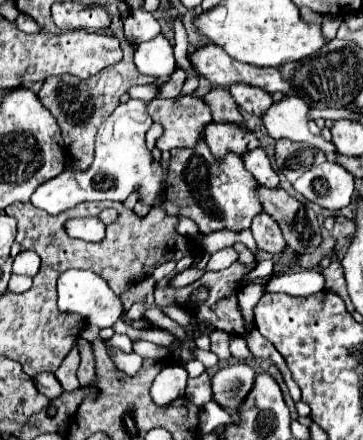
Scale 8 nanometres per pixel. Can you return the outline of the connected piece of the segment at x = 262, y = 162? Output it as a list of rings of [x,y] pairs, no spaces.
[[[257,146],[257,148],[253,148],[253,150],[247,150],[247,152],[243,154],[243,164],[245,164],[245,168],[253,174],[253,178],[255,178],[259,184],[269,186],[269,188],[275,188],[275,186],[279,184],[279,178],[277,178],[277,174],[273,172],[271,162],[269,162],[269,158],[267,158],[267,154],[263,152],[261,146]]]

